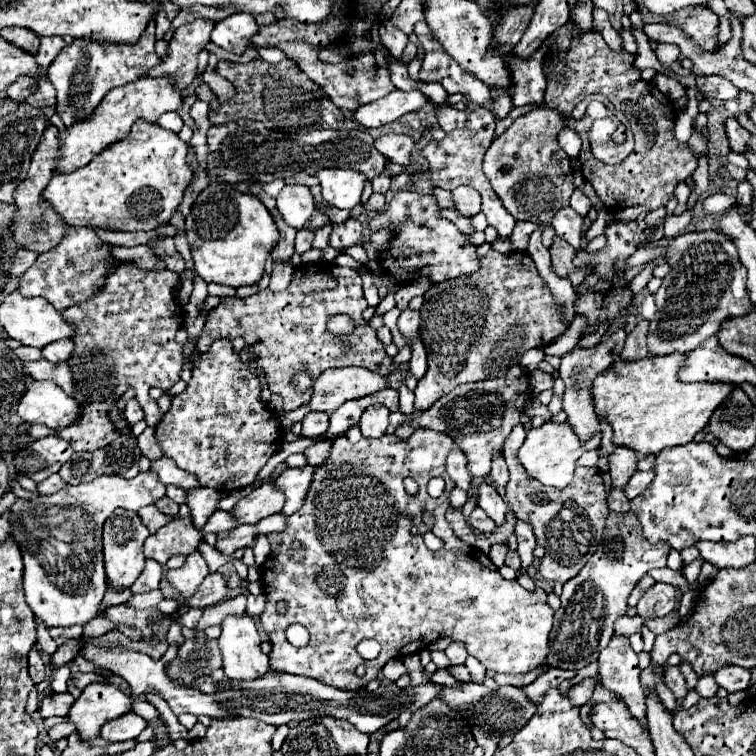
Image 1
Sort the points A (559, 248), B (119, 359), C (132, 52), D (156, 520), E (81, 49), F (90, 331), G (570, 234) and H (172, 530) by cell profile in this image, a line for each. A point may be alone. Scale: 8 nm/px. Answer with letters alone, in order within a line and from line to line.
A
B F
C E
D
G
H

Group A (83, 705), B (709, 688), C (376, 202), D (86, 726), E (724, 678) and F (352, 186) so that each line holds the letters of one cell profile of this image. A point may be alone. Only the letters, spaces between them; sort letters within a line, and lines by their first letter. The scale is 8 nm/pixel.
A D
B
C
E
F

